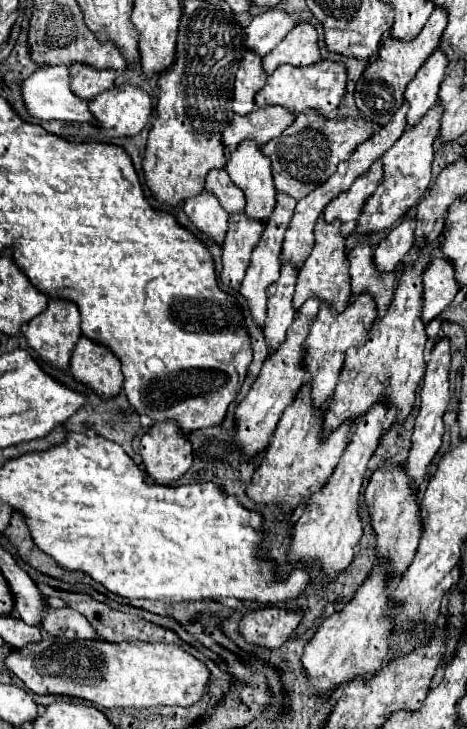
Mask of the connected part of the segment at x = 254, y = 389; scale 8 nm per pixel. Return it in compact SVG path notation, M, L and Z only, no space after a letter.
M310 297L302 305L302 309L296 313L294 323L290 325L290 329L286 333L286 341L274 353L268 355L268 359L264 361L264 365L260 369L260 375L256 377L256 381L252 383L252 387L248 391L248 395L236 407L236 427L238 427L236 439L242 445L244 453L250 457L254 453L260 453L264 447L268 447L278 419L282 417L284 409L294 401L298 389L304 385L304 379L306 379L304 339L308 337L310 323L314 321L318 307L320 307L318 297Z

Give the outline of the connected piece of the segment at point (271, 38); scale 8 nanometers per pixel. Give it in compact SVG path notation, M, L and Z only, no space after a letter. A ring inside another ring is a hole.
M278 7L268 9L256 15L244 29L246 47L264 57L282 41L282 37L286 37L286 33L290 33L290 29L294 29L294 25L298 25L298 21L292 17L292 13Z

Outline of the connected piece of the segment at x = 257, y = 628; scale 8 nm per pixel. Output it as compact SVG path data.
M270 607L264 611L246 613L240 621L240 633L246 637L248 643L276 649L290 637L300 619L300 613Z

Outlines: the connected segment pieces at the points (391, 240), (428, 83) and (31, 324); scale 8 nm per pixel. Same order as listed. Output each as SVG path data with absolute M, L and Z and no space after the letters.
M414 217L404 219L396 225L374 249L374 263L380 271L394 271L404 255L414 247Z
M434 49L434 53L424 61L422 69L418 69L414 81L406 87L406 101L410 103L408 109L408 127L416 125L422 115L428 113L428 109L438 101L438 89L442 83L442 77L448 69L448 57L442 53L442 49Z
M50 297L46 311L28 321L24 335L28 339L28 345L32 349L36 349L44 361L52 363L54 367L66 369L68 363L70 363L70 357L72 357L72 349L82 335L82 331L80 331L80 311L78 311L78 307L74 307L74 301Z

